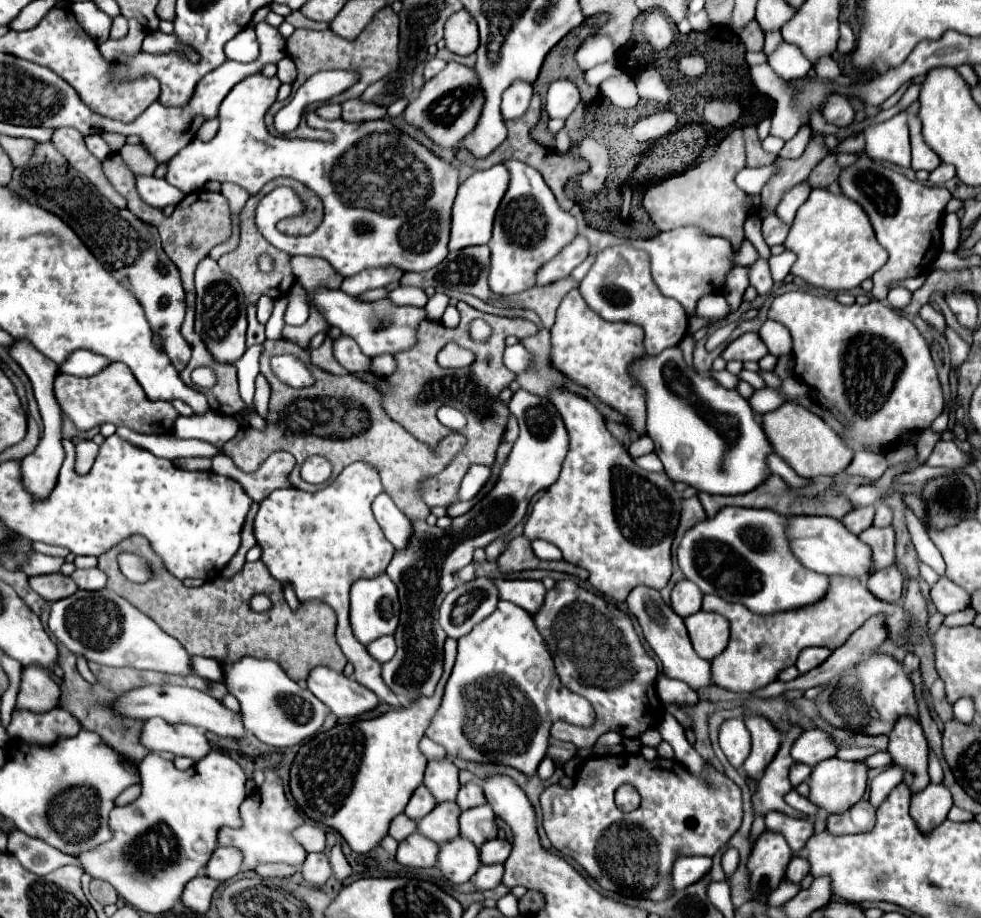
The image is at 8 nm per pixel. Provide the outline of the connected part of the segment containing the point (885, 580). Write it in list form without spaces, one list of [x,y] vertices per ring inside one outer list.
[[[893,563],[893,567],[885,567],[877,573],[873,573],[867,581],[869,591],[873,591],[875,597],[889,601],[889,603],[899,603],[899,599],[903,597],[903,573],[897,567],[897,563]]]

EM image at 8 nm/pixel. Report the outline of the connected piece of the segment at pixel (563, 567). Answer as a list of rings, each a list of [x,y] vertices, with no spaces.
[[[515,537],[509,541],[507,549],[499,555],[497,559],[499,571],[501,573],[519,573],[519,571],[527,571],[527,569],[547,569],[547,571],[559,571],[559,573],[569,573],[573,577],[579,579],[587,579],[587,571],[579,569],[575,565],[569,565],[567,561],[541,561],[533,555],[531,543],[529,539]]]

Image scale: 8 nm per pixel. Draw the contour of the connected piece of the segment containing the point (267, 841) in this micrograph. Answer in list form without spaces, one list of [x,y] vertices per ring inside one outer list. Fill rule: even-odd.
[[[265,769],[263,787],[255,789],[253,797],[245,799],[241,805],[241,827],[223,827],[217,833],[217,843],[225,847],[237,847],[243,853],[243,869],[253,871],[263,863],[289,863],[301,865],[307,857],[305,849],[291,837],[291,831],[305,823],[305,815],[297,811],[285,797],[281,779],[273,769]]]

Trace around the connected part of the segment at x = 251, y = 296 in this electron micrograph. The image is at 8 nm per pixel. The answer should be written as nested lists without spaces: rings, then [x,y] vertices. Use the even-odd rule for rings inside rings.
[[[259,191],[255,197],[251,197],[247,201],[247,205],[243,207],[241,211],[241,243],[237,247],[237,251],[229,253],[229,255],[223,255],[218,260],[220,268],[227,273],[227,275],[233,275],[241,289],[243,289],[243,295],[245,295],[245,301],[247,304],[256,304],[261,295],[267,295],[271,299],[279,299],[279,297],[287,297],[289,291],[279,291],[279,287],[293,287],[295,283],[295,275],[293,275],[293,269],[291,269],[291,255],[289,253],[283,253],[281,249],[273,247],[259,231],[257,231],[257,225],[255,225],[255,203],[259,203],[261,199],[265,197],[263,191]],[[261,255],[269,255],[273,259],[273,271],[271,273],[263,273],[259,269],[259,257]],[[269,291],[279,291],[279,293],[269,293]]]

